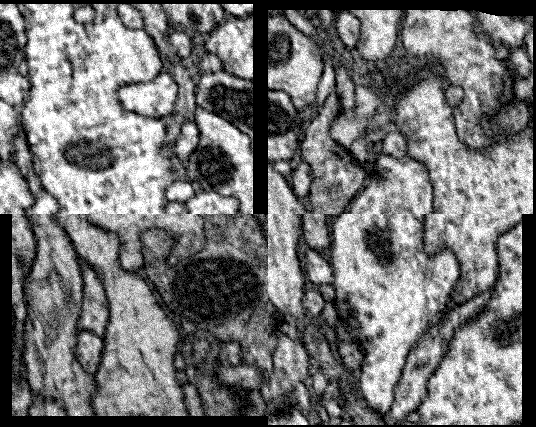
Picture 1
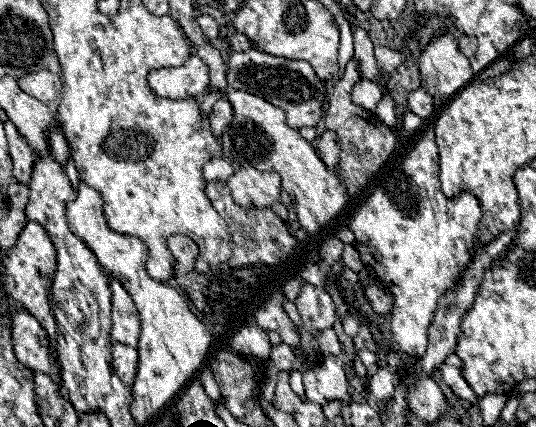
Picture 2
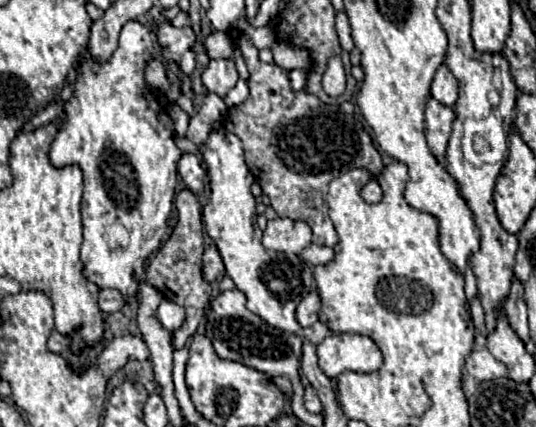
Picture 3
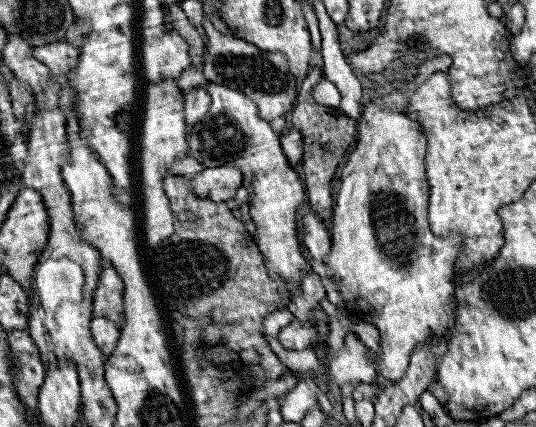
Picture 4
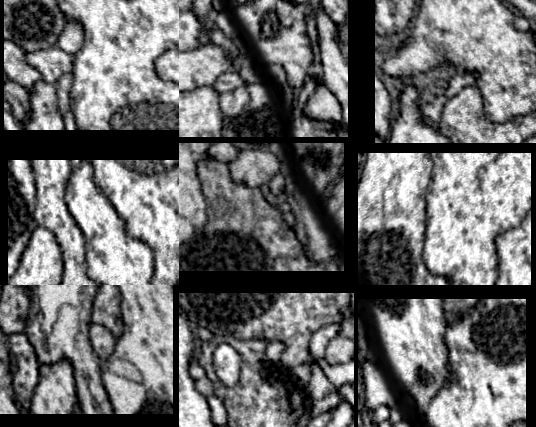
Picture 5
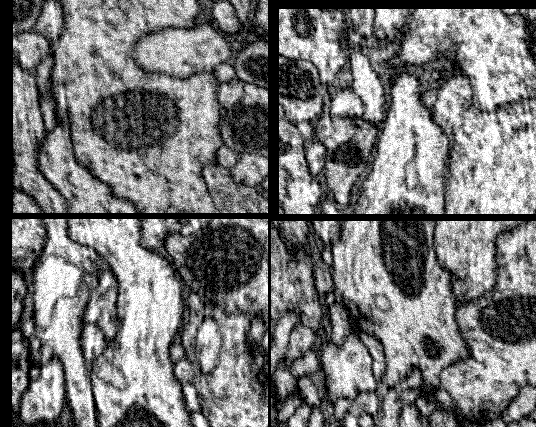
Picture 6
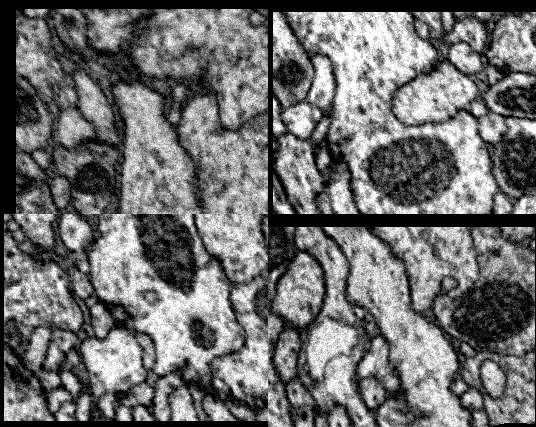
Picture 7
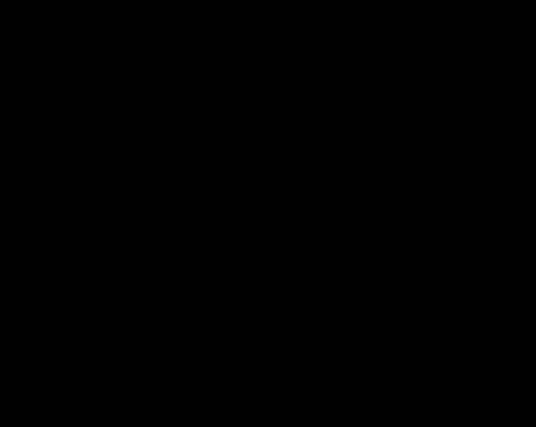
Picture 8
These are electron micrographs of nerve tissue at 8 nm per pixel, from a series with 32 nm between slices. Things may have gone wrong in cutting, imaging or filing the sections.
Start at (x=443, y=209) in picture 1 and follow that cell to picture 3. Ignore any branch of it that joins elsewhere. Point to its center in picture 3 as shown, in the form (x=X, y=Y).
(x=28, y=236)

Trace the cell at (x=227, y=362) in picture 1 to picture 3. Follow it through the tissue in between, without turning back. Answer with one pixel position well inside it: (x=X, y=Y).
(x=298, y=76)

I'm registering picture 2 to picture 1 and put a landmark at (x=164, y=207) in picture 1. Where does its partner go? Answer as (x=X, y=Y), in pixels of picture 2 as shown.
(x=204, y=189)

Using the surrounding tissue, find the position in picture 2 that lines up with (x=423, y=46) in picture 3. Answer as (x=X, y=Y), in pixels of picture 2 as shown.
(x=150, y=398)

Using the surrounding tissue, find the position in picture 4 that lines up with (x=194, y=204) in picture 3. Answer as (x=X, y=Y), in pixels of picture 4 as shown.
(x=314, y=205)

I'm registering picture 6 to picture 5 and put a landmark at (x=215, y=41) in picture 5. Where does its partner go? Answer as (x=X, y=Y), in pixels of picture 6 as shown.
(x=212, y=28)

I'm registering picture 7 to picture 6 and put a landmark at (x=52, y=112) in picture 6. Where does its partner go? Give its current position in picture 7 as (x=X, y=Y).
(x=330, y=170)

